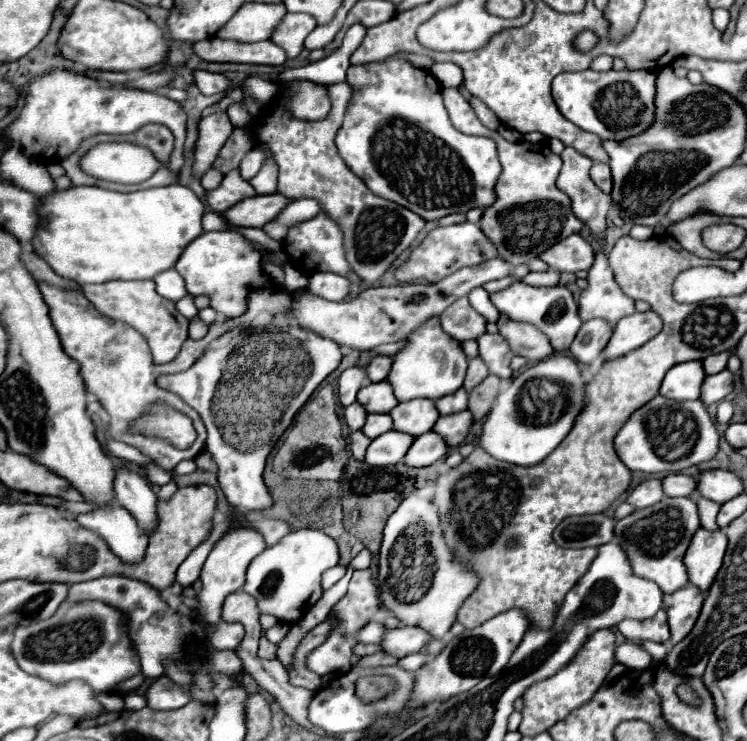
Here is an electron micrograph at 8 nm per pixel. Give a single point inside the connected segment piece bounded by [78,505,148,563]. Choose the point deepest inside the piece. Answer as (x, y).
(125, 537)

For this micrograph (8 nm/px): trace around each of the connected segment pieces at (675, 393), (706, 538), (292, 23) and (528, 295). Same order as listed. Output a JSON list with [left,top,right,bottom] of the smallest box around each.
[[660,361,704,399],[684,527,726,591],[272,13,317,59],[490,281,582,351]]

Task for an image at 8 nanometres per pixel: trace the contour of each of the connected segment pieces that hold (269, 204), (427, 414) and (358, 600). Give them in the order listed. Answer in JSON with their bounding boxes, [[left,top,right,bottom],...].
[[224,193,292,227],[390,399,440,437],[306,569,382,675]]

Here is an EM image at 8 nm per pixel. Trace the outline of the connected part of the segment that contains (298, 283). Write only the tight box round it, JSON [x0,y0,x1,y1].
[284,263,309,292]

